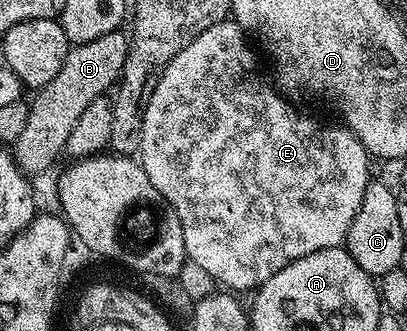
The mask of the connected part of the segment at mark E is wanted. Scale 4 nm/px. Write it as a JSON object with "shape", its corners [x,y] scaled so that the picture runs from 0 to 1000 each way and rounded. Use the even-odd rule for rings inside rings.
{"shape":[[[570,57],[526,69],[526,82],[506,82],[496,106],[457,130],[457,142],[447,142],[447,154],[437,154],[437,166],[418,178],[418,190],[398,215],[359,311],[339,453],[344,502],[359,517],[369,553],[413,604],[418,625],[428,625],[447,674],[447,710],[457,722],[462,785],[486,795],[486,807],[496,807],[496,819],[506,819],[506,831],[516,831],[533,864],[560,879],[590,879],[580,873],[627,879],[673,831],[683,831],[693,807],[732,782],[752,770],[771,770],[771,758],[838,749],[853,731],[860,674],[870,674],[870,650],[880,650],[880,625],[889,625],[889,589],[899,589],[899,565],[909,544],[904,526],[909,468],[899,444],[889,444],[882,420],[843,375],[803,378],[801,369],[784,366],[757,341],[735,341],[717,320],[725,314],[661,236],[658,248],[639,224],[639,208],[629,199],[631,151],[624,136],[619,151],[617,133],[622,136],[622,127],[612,103]]]}

